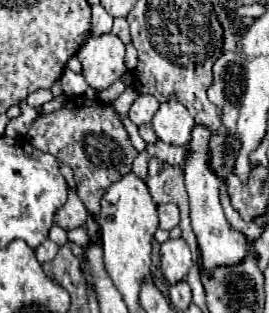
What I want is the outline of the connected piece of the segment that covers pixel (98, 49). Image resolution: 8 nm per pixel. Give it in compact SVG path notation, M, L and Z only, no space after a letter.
M114 34L90 36L78 50L82 62L82 76L96 92L106 90L126 72L124 44Z

